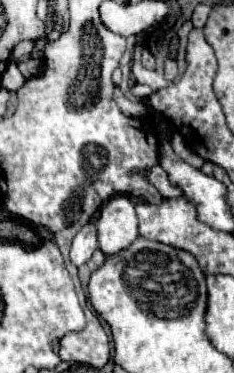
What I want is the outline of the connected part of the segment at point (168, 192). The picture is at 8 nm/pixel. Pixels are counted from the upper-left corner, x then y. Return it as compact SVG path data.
M158 164L152 166L152 168L148 168L148 170L142 170L140 174L146 176L148 182L150 182L164 198L176 198L176 196L180 196L180 190L168 182L168 176L164 174L164 170L162 170Z

